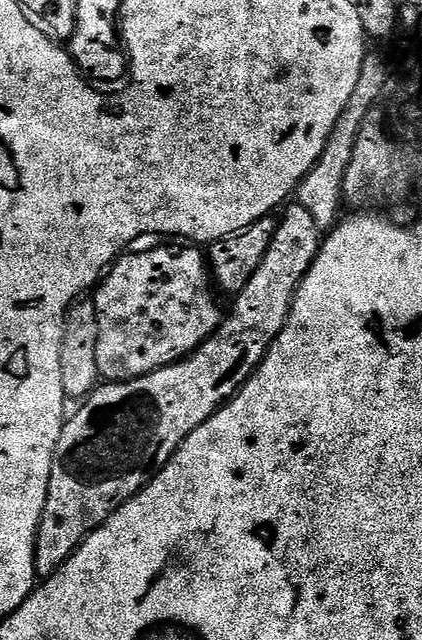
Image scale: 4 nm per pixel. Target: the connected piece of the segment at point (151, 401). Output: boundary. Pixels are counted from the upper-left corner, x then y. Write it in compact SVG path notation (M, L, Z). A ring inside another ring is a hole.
M290 202L277 219L275 237L271 237L271 249L267 249L267 257L263 257L251 281L247 281L247 285L237 292L232 300L233 308L230 311L228 308L211 338L203 341L203 345L178 363L122 383L102 382L78 406L82 407L66 418L53 454L47 501L43 505L37 530L35 569L38 576L54 575L65 564L67 557L73 555L75 548L97 527L103 526L132 495L140 493L155 472L171 461L179 445L183 445L183 441L187 441L187 437L195 433L199 425L203 425L219 408L225 406L253 376L253 370L264 361L269 346L285 328L295 293L319 253L322 238L323 230L315 223L311 213L299 202Z

